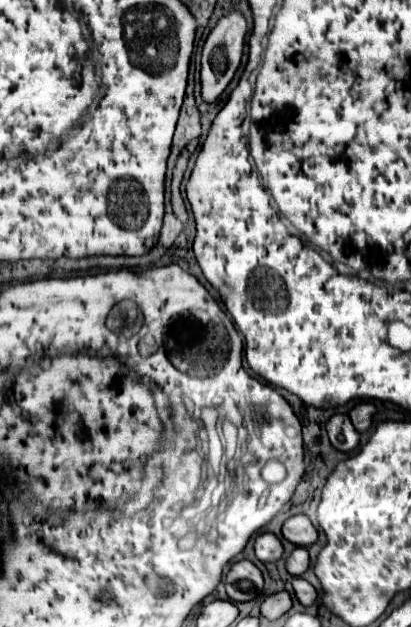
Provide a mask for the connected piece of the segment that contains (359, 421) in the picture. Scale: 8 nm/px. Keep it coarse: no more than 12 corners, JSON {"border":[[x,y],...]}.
{"border":[[360,401],[348,411],[356,431],[370,427],[376,407]]}

